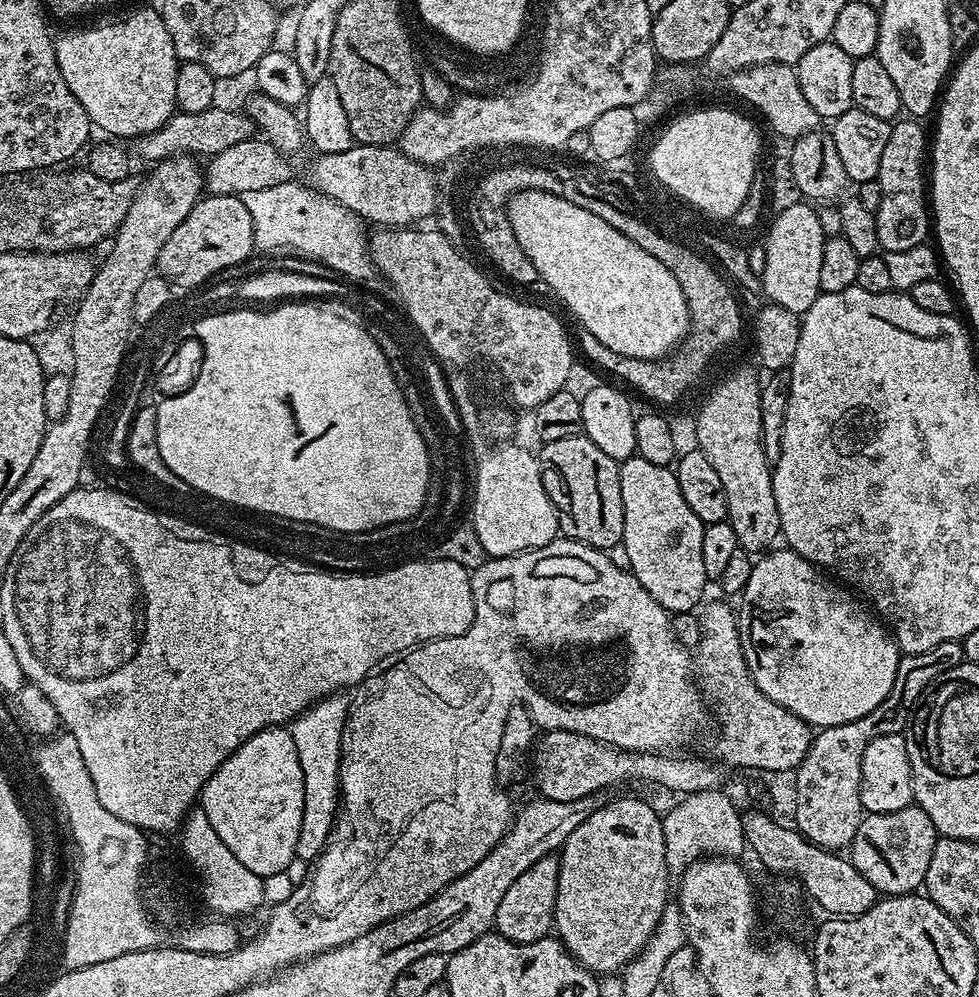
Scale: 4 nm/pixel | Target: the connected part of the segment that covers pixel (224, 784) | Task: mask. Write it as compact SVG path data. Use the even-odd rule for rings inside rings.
M285 725L266 727L244 740L242 746L207 780L198 802L200 811L206 814L218 838L242 866L263 880L282 873L297 857L298 834L305 810L305 778L291 729Z

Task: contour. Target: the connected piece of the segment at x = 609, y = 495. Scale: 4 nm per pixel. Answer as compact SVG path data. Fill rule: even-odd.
M583 434L570 438L558 438L538 452L540 477L552 505L560 513L560 532L578 543L586 543L594 548L612 550L624 539L626 514L622 510L622 490L620 489L620 464L602 454L594 442Z

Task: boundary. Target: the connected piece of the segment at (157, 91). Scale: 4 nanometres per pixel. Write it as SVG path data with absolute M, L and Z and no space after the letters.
M155 7L140 8L113 24L68 32L55 46L66 86L82 102L93 125L109 132L109 137L145 136L161 128L177 111L176 51L170 30Z

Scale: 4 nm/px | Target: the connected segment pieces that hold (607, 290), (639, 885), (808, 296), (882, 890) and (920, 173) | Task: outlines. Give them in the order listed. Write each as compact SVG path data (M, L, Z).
M516 192L508 200L508 217L518 244L526 250L526 258L534 262L537 277L545 280L553 294L580 319L583 331L594 334L615 354L635 360L659 362L679 349L690 331L688 300L682 294L678 278L654 254L646 254L642 246L626 239L608 222L553 192Z
M636 796L601 803L566 838L558 859L555 935L589 972L619 973L644 951L670 904L661 813Z
M808 202L800 204L788 204L776 216L776 221L772 224L772 229L768 232L768 240L763 241L766 252L766 270L763 274L763 295L771 303L782 306L786 310L802 314L810 310L812 303L820 297L819 274L822 270L822 250L826 239L821 223L818 222L818 214L815 207Z
M909 806L902 810L894 810L890 814L874 812L865 815L861 820L858 834L850 845L850 859L858 874L862 874L862 878L866 878L866 882L870 882L870 886L874 886L877 893L885 897L907 896L915 893L923 885L937 839L938 833L934 822L930 822L928 815L918 807Z
M900 118L891 125L892 133L890 138L886 138L886 147L882 150L882 166L878 166L878 174L876 180L880 183L880 189L882 190L882 202L878 202L878 210L875 212L878 232L879 247L884 252L893 252L894 250L911 250L913 246L925 243L930 236L930 192L926 187L926 153L930 148L930 136L929 133L924 133L924 128L919 119L916 118Z

